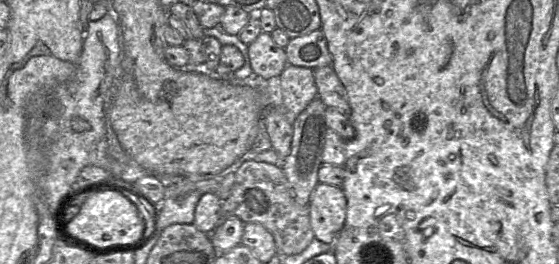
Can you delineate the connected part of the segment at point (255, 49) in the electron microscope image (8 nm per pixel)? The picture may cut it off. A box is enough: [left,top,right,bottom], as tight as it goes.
[249,32,288,81]

